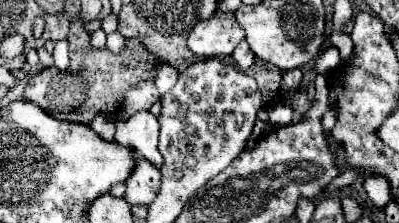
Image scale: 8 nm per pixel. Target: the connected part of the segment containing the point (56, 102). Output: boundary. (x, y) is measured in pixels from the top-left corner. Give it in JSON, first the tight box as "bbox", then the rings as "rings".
{"bbox":[24,22,158,124],"rings":[[[72,22],[68,38],[70,66],[66,70],[58,70],[56,66],[42,68],[38,74],[30,78],[24,90],[24,98],[40,106],[52,118],[90,124],[96,114],[112,114],[122,104],[128,88],[144,80],[154,80],[152,68],[158,62],[158,58],[150,56],[150,52],[138,40],[128,40],[126,48],[120,54],[112,54],[106,48],[92,50],[90,38],[86,38],[88,42],[82,42],[84,38],[76,36],[90,36],[90,34],[84,28],[76,34],[76,22]]]}

